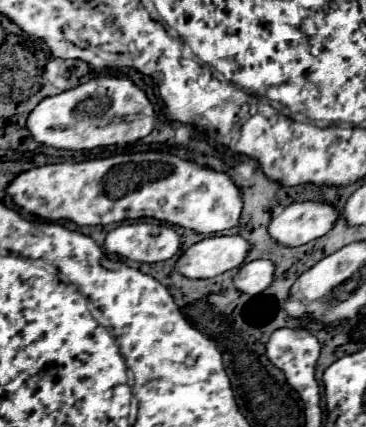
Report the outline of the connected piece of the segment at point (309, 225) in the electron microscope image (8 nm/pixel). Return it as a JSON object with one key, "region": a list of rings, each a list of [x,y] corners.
{"region":[[[295,202],[281,210],[269,224],[269,236],[287,248],[297,248],[325,236],[335,220],[337,210],[321,202]]]}

